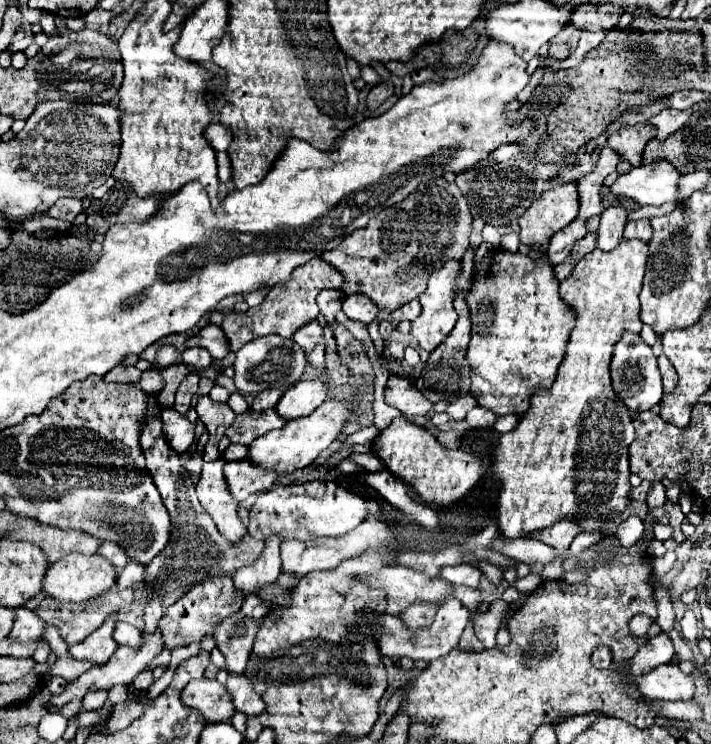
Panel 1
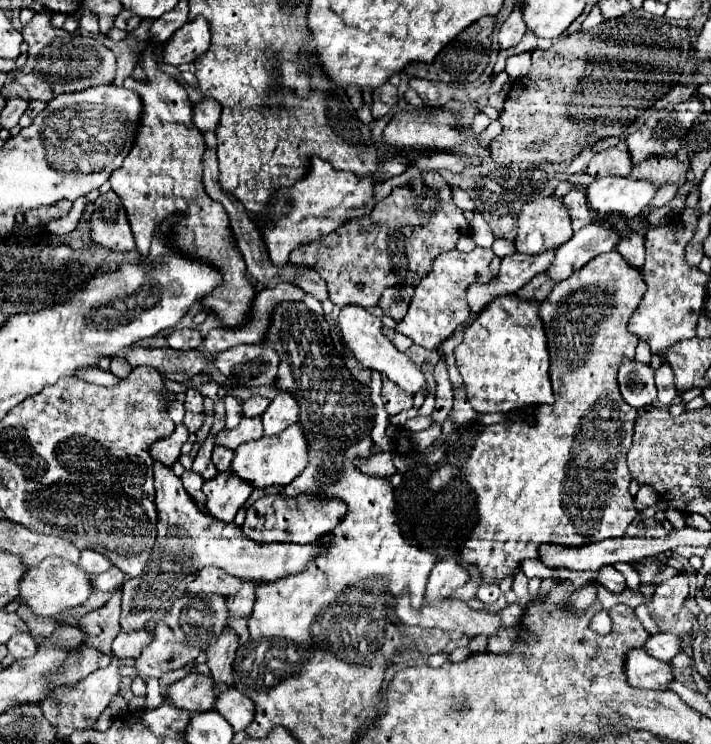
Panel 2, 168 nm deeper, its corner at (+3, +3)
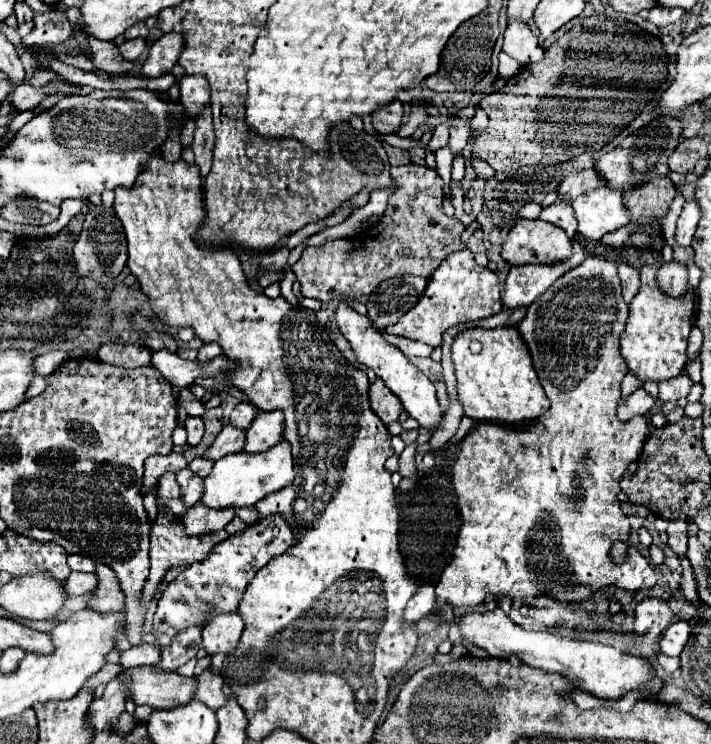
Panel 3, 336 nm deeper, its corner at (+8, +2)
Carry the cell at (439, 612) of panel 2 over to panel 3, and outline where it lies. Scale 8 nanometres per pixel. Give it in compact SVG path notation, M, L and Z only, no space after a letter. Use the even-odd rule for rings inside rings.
M500 607L496 611L466 615L456 625L470 643L486 649L490 657L508 659L510 655L516 655L522 663L530 667L542 669L546 673L564 675L566 679L574 681L578 689L600 699L620 699L628 691L656 677L656 671L648 667L648 663L640 657L628 655L616 647L596 641L576 641L570 637L558 637L550 631L526 631L516 625L508 615L504 615Z

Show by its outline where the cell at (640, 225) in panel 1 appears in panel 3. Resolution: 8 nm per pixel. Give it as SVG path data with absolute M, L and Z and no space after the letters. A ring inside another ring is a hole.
M618 263L618 271L620 271L620 279L622 279L622 295L624 295L624 301L630 305L638 287L640 287L640 273L638 269L630 267L628 263Z

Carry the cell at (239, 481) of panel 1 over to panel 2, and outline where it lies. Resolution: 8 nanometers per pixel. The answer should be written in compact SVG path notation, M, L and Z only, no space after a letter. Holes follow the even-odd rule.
M229 470L219 472L217 478L203 484L207 496L209 514L223 522L233 522L237 510L247 502L253 492L253 486L241 482L237 474L229 474Z

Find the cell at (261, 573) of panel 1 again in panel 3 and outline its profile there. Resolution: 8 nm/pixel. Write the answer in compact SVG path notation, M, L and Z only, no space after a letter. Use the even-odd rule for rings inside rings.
M238 611L226 615L214 615L202 629L202 647L210 657L216 653L232 655L234 649L238 647L242 631L244 621Z

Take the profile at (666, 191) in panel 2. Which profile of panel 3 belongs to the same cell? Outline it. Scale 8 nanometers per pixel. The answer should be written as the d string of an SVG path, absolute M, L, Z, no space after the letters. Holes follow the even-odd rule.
M626 225L626 227L622 227L622 229L614 231L614 233L604 235L604 239L600 239L600 241L602 241L602 245L608 245L608 247L620 247L620 245L630 237L630 233L632 233L634 229L636 229L634 225Z

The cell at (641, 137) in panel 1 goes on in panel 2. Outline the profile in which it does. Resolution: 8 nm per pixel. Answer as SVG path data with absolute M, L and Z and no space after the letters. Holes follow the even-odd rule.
M619 142L613 148L603 150L601 154L595 154L589 162L587 172L595 174L597 178L603 176L629 176L631 172L631 158L629 150L625 150L625 142Z

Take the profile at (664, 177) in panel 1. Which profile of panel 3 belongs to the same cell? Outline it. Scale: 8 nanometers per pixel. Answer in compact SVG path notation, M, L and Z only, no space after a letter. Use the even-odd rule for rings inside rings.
M598 187L580 195L580 199L574 199L570 205L578 221L576 237L588 241L602 239L606 233L628 225L630 219L618 189Z

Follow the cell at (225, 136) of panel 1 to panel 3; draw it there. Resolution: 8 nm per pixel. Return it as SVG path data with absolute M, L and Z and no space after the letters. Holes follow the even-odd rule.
M184 75L180 81L180 101L190 113L190 117L196 117L206 105L210 105L210 85L204 75Z

